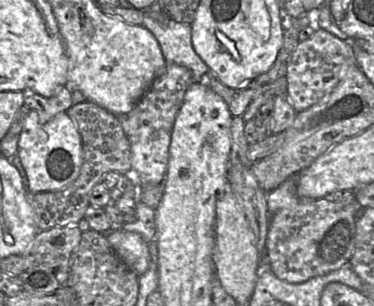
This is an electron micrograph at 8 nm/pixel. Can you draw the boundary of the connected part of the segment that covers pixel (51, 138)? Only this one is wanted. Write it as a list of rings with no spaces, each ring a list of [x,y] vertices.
[[[31,109],[19,134],[17,154],[30,192],[51,192],[67,187],[77,179],[83,163],[81,136],[66,112],[41,123],[39,112]]]

